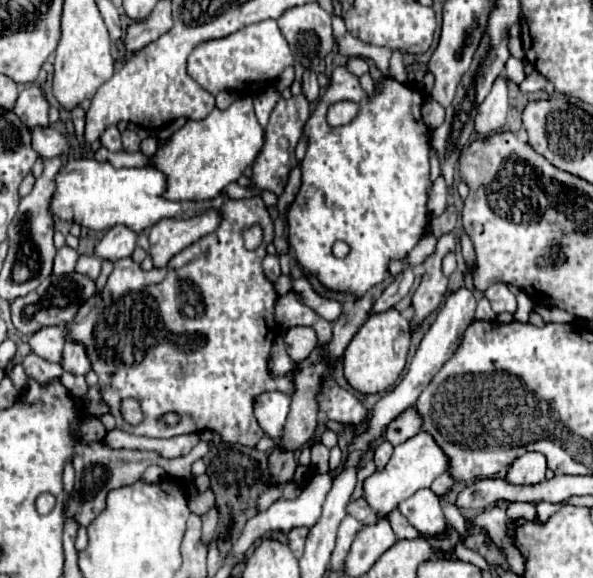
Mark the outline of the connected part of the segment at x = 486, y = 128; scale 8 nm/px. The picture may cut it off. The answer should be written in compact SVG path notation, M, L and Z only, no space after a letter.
M498 76L490 94L478 108L476 132L488 136L490 132L502 128L506 122L506 110L508 110L508 80L504 76Z

